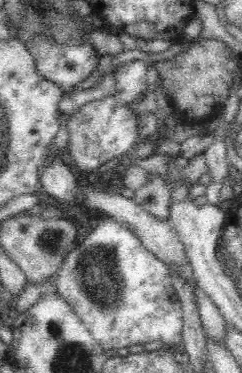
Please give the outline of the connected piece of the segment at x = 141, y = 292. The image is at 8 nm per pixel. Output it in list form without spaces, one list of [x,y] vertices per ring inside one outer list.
[[[113,218],[98,221],[94,229],[65,256],[56,279],[57,293],[71,307],[78,319],[103,349],[121,349],[161,341],[169,349],[182,346],[184,316],[182,304],[175,297],[170,269],[155,257],[128,227]]]

